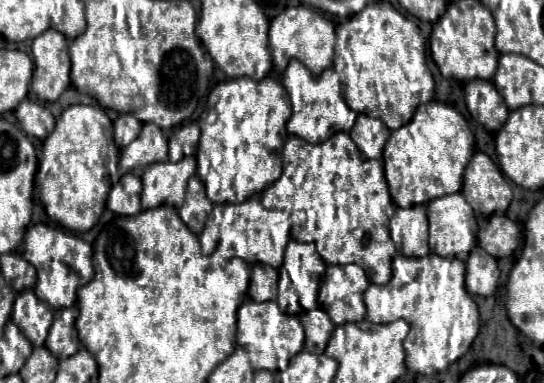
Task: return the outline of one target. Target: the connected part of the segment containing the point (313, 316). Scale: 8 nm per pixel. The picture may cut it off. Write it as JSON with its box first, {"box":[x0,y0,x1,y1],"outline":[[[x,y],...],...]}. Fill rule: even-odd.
{"box":[298,309,334,355],"outline":[[[322,309],[302,311],[298,319],[300,319],[300,323],[304,325],[304,331],[306,331],[304,349],[308,353],[322,355],[332,331],[334,331],[334,323],[330,321],[330,317]]]}

